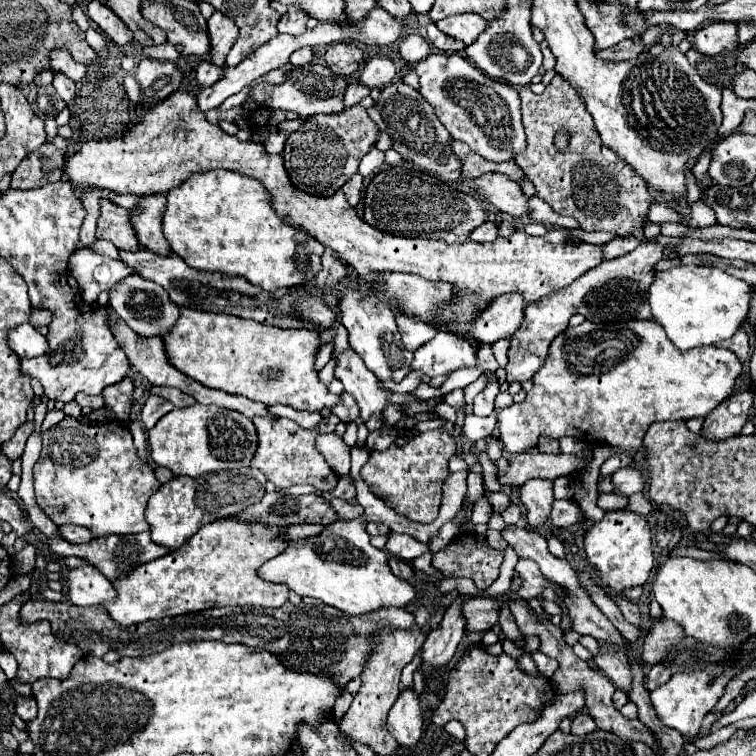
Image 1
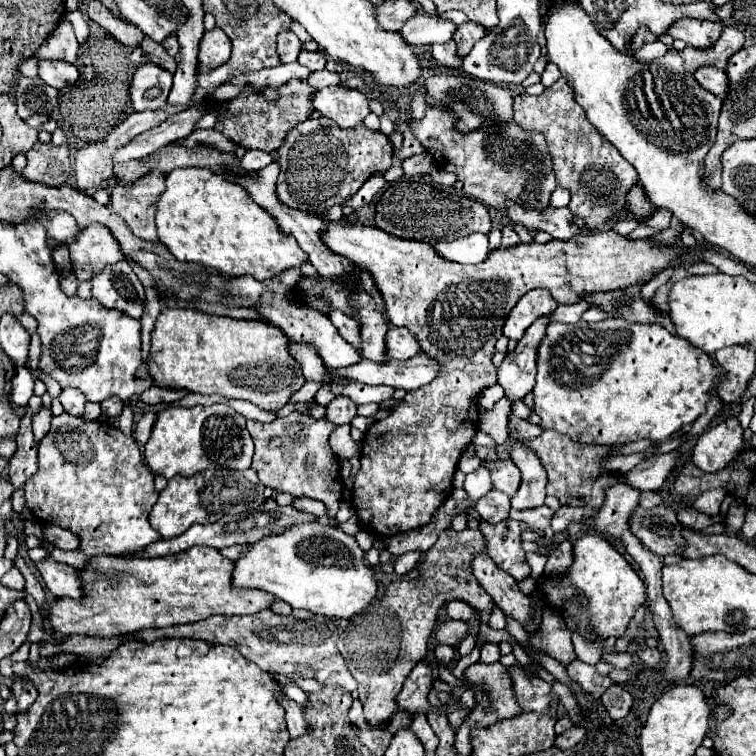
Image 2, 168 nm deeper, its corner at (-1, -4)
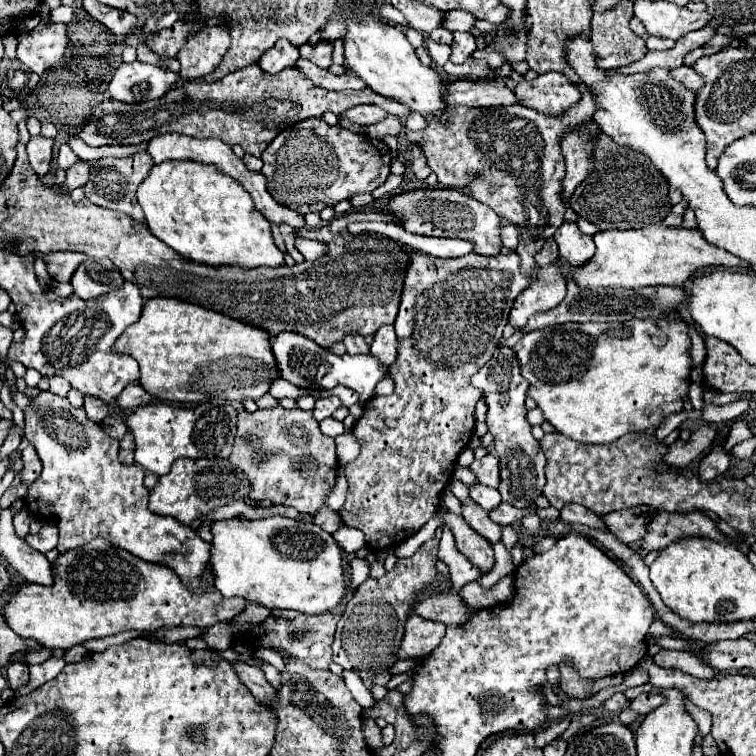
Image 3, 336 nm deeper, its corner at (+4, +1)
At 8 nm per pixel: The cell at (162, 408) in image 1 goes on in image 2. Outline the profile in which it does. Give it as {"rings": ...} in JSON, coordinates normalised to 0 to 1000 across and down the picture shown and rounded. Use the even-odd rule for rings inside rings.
{"rings":[[[192,546],[184,560],[179,562],[176,567],[176,581],[181,589],[192,589],[197,575],[200,575],[200,565],[202,565],[202,557],[205,557],[205,546]]]}

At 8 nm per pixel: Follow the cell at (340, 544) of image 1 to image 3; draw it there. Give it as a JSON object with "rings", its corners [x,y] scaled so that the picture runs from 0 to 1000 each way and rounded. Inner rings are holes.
{"rings":[[[360,683],[360,685],[349,685],[349,688],[325,688],[325,690],[317,690],[315,685],[307,685],[307,688],[291,688],[291,690],[283,690],[280,696],[280,706],[283,706],[283,714],[280,714],[280,738],[278,738],[278,751],[283,754],[286,759],[286,778],[294,788],[304,791],[304,788],[320,788],[320,791],[328,791],[333,796],[344,796],[354,804],[386,804],[386,807],[394,807],[394,810],[402,810],[402,812],[429,812],[429,810],[439,810],[455,791],[458,791],[458,767],[455,767],[455,749],[450,743],[455,743],[455,730],[452,725],[447,722],[447,717],[439,712],[439,706],[429,704],[423,696],[418,693],[410,693],[410,690],[397,690],[397,688],[386,688],[386,685],[373,685],[373,683]]]}

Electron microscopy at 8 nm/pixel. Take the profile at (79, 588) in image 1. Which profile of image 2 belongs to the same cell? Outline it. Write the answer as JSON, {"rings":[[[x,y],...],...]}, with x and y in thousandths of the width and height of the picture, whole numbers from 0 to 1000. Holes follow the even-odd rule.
{"rings":[[[67,737],[52,742],[49,755],[60,771],[60,776],[73,787],[73,790],[107,790],[107,769],[104,769],[104,755],[94,753],[91,747],[75,745]]]}

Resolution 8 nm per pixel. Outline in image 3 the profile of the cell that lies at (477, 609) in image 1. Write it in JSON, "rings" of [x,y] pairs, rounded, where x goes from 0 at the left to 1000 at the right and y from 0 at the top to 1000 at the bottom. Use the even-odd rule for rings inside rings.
{"rings":[[[545,812],[537,820],[537,839],[526,860],[526,870],[561,870],[566,868],[587,844],[590,828],[585,823],[563,820],[553,812]]]}

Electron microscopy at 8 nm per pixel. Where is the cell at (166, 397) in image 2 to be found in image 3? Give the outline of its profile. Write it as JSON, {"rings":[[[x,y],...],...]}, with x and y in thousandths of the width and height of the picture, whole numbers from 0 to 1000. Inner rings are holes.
{"rings":[[[172,508],[161,516],[161,521],[156,524],[156,534],[161,540],[183,540],[183,537],[193,537],[204,529],[204,524],[196,524],[196,519],[185,511],[185,508]]]}

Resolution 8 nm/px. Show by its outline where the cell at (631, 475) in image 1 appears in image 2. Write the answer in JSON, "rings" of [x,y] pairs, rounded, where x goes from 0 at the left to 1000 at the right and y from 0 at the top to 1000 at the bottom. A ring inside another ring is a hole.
{"rings":[[[880,599],[853,607],[829,626],[829,639],[848,649],[869,649],[896,615],[896,599]]]}

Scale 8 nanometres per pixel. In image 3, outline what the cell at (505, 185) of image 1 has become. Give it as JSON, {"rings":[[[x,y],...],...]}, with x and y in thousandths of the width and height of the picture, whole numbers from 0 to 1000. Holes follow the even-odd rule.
{"rings":[[[743,294],[743,299],[735,304],[733,317],[738,323],[738,333],[743,341],[749,341],[754,349],[765,352],[772,349],[786,339],[786,320],[783,312],[770,310],[762,294]]]}

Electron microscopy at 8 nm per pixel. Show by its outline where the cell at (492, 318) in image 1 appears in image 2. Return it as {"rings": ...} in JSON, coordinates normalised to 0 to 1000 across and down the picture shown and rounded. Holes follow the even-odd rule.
{"rings":[[[705,382],[702,388],[694,388],[687,401],[681,403],[681,409],[673,414],[668,433],[665,433],[665,443],[671,448],[681,448],[687,451],[694,440],[694,435],[713,419],[729,417],[737,409],[737,398],[729,393],[729,388],[724,382]]]}

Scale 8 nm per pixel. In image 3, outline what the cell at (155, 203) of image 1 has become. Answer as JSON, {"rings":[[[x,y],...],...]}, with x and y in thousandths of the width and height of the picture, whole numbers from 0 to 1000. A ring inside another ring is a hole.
{"rings":[[[185,201],[185,204],[177,204],[172,209],[135,209],[127,217],[124,233],[119,233],[116,243],[111,246],[114,262],[127,272],[156,278],[156,280],[169,283],[175,291],[190,294],[188,275],[185,275],[185,270],[180,265],[180,249],[198,230],[201,220],[204,220],[204,212],[201,212],[201,206],[196,201]]]}

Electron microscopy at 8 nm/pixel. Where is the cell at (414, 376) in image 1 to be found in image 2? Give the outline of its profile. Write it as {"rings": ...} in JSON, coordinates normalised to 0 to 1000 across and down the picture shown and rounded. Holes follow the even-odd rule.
{"rings":[[[456,507],[456,509],[438,509],[438,520],[440,522],[451,522],[451,525],[462,525],[467,528],[472,536],[483,536],[483,533],[507,533],[512,528],[517,528],[520,522],[520,512],[512,509],[501,509],[501,512],[491,512],[491,509],[480,509],[480,507]]]}

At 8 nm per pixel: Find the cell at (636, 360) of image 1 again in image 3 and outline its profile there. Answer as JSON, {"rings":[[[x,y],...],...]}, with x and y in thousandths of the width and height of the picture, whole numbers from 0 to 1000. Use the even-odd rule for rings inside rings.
{"rings":[[[836,421],[836,423],[825,423],[825,426],[804,426],[804,429],[786,429],[786,426],[775,426],[775,429],[733,429],[733,434],[717,434],[717,437],[706,437],[698,439],[683,458],[680,466],[685,471],[688,487],[690,487],[690,497],[701,505],[698,513],[698,524],[712,534],[712,540],[717,542],[720,553],[746,577],[759,579],[762,585],[770,587],[804,587],[817,582],[820,577],[831,574],[831,571],[849,571],[857,566],[873,566],[876,556],[886,548],[894,548],[902,542],[902,534],[910,529],[910,519],[913,519],[913,489],[915,489],[915,471],[913,471],[913,444],[907,437],[907,429],[892,421]]]}

